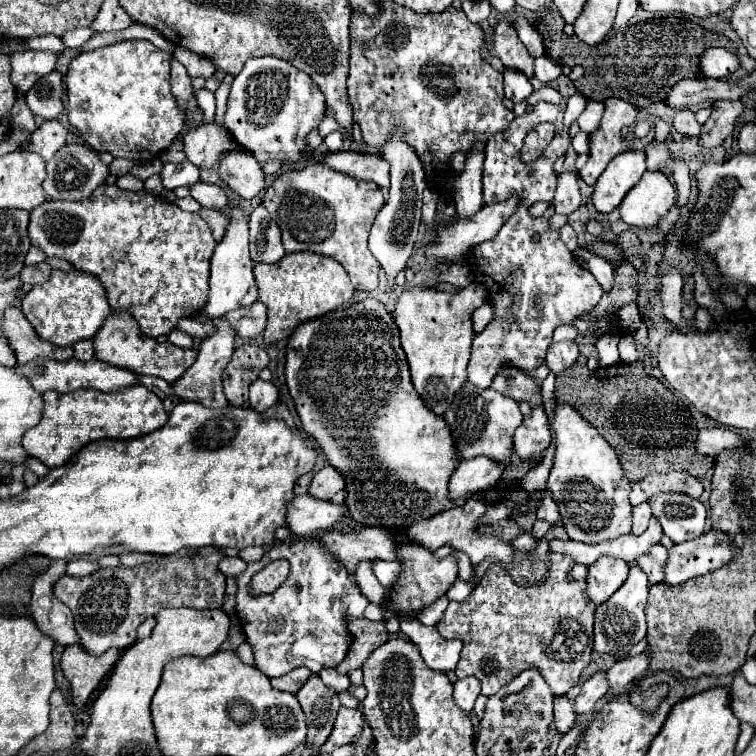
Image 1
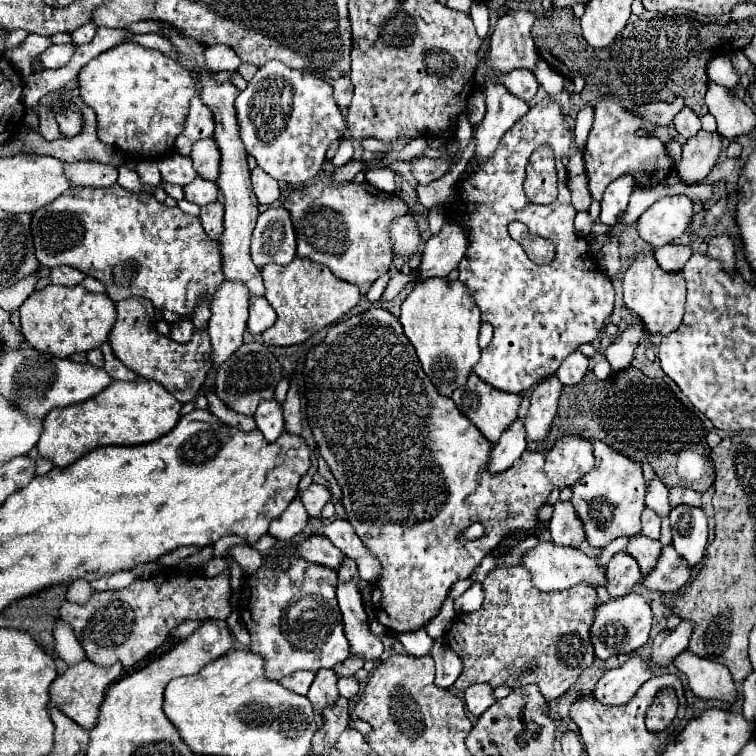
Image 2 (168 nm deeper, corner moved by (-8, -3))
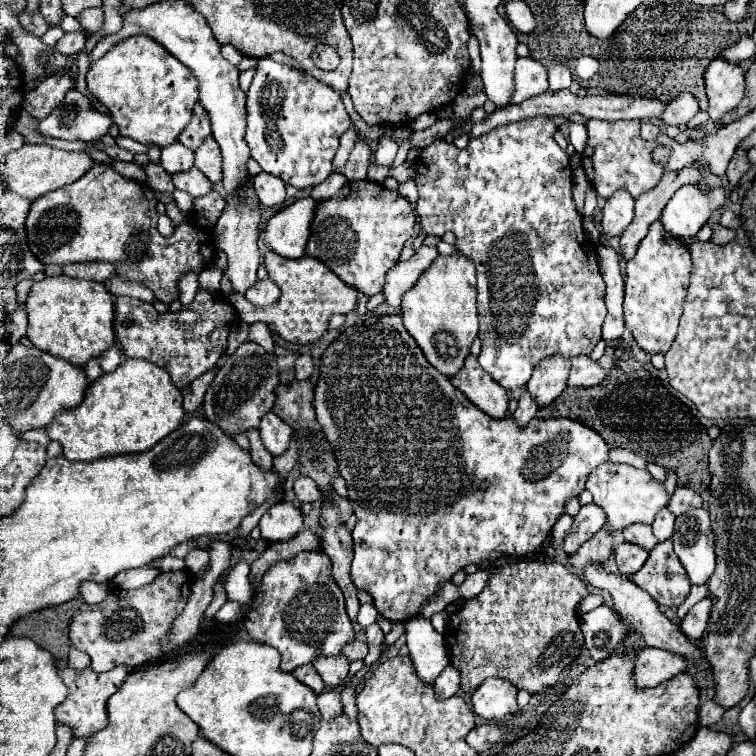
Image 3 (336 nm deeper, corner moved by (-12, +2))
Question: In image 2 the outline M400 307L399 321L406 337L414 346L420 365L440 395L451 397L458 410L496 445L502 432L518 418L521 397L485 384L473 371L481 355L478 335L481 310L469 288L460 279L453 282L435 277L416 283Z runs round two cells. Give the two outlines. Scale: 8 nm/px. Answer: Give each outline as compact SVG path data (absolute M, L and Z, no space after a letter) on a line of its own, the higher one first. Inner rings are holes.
M446 277L428 278L416 283L403 302L399 321L415 348L420 365L440 395L451 397L456 388L466 383L481 355L478 347L480 308L460 279L452 282Z
M474 371L468 376L466 383L456 388L452 393L452 401L456 403L458 410L471 420L476 428L488 438L489 443L496 445L502 432L507 431L508 426L518 418L521 397L508 392L503 392L485 384Z

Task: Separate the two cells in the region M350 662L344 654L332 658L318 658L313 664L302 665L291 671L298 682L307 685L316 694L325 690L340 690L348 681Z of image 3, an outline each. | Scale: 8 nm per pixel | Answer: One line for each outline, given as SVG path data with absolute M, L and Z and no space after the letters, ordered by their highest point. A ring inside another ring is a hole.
M344 654L332 658L318 658L313 664L323 679L325 690L340 690L346 686L350 662L344 658Z
M314 664L302 665L301 667L296 667L294 671L291 671L292 675L298 679L298 682L303 685L307 685L316 694L325 692L325 687L323 685L323 679L320 678L319 673L317 673Z

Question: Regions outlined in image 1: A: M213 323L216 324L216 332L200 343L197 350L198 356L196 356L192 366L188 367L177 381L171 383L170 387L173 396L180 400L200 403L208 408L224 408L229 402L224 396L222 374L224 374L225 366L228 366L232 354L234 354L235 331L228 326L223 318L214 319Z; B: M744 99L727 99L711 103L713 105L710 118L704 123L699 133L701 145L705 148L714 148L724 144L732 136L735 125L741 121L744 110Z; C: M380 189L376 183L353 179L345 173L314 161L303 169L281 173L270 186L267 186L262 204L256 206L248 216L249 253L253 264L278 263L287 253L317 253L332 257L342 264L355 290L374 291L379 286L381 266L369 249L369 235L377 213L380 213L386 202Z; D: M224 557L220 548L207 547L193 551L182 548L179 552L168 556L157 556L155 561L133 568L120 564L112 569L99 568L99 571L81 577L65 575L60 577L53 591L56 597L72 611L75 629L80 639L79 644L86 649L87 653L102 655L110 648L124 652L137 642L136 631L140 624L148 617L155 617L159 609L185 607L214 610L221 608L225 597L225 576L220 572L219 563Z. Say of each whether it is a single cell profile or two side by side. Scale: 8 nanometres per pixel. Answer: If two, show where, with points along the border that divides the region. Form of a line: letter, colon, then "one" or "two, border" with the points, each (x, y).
A: one
B: one
C: two, border (262, 204), (279, 228), (280, 240), (286, 253)
D: one

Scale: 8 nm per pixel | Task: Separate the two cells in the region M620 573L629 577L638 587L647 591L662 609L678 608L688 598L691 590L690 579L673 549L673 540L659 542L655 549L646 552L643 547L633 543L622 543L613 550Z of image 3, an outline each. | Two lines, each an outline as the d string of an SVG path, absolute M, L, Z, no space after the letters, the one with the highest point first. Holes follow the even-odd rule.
M671 538L659 542L649 552L642 569L629 576L629 579L647 591L662 609L677 609L688 598L691 590L690 579L676 556Z
M622 543L613 550L620 573L626 577L636 574L648 560L649 552L633 543Z

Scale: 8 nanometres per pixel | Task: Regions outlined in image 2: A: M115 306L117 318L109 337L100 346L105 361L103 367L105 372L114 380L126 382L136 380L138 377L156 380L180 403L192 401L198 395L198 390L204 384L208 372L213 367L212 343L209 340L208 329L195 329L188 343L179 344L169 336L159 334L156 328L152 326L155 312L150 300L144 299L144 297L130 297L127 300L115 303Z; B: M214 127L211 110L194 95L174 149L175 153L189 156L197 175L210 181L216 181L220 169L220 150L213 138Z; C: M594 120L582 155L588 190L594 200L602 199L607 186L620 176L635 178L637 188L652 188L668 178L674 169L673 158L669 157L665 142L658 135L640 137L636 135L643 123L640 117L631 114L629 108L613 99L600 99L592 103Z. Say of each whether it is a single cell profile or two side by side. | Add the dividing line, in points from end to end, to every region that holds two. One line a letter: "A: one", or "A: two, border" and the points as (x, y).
A: two, border (107, 339), (113, 353), (138, 376)
B: two, border (212, 137), (198, 139), (191, 146), (189, 156)
C: one

